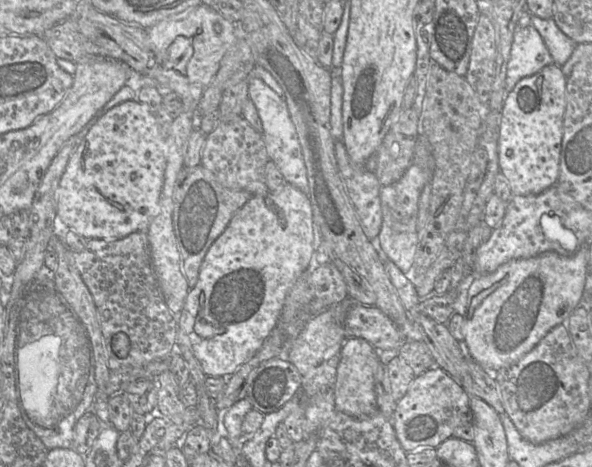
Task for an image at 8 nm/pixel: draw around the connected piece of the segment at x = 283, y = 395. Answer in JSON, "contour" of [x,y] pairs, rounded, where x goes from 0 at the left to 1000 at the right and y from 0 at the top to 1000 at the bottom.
{"contour":[[[483,767],[444,773],[419,805],[416,852],[444,887],[471,878],[508,835],[510,803]]]}

